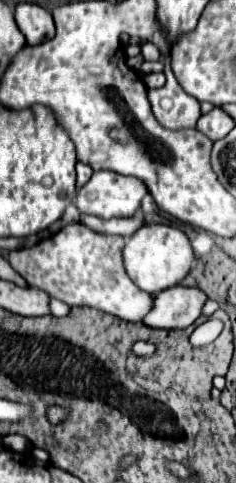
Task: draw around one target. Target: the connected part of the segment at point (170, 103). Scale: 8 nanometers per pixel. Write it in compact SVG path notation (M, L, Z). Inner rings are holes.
M157 32L153 35L151 42L154 43L163 56L164 74L166 83L163 88L147 90L147 98L151 104L151 110L157 118L157 122L169 130L181 130L181 128L193 128L197 124L199 102L195 98L189 98L189 94L183 92L179 82L175 80L171 69L171 55L165 38Z

